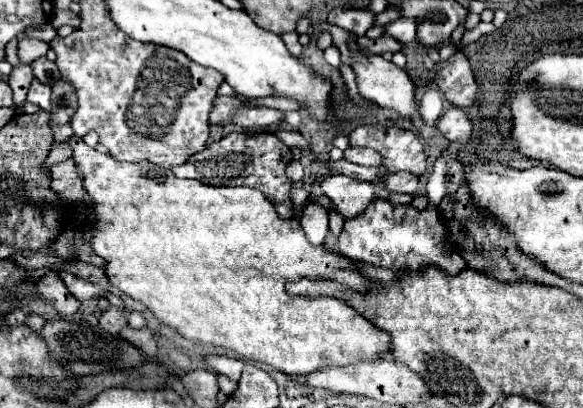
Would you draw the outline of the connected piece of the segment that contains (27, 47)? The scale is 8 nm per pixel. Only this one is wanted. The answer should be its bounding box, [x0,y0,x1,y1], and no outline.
[17,38,49,64]

